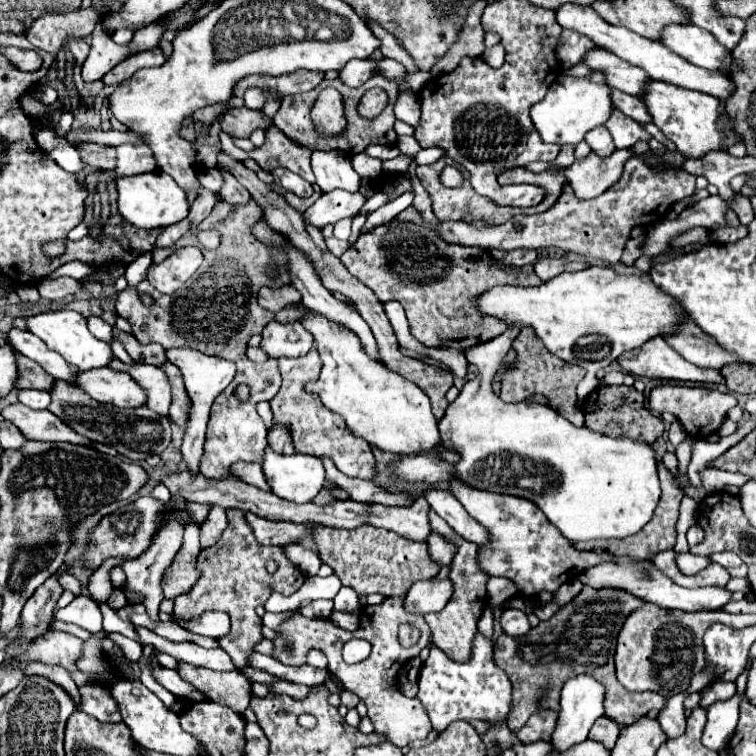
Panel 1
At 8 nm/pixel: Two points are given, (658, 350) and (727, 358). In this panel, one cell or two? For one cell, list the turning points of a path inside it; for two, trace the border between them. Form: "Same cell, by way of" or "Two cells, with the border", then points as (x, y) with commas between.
Two cells, with the border (666, 339), (666, 342), (688, 362), (704, 368), (721, 369)

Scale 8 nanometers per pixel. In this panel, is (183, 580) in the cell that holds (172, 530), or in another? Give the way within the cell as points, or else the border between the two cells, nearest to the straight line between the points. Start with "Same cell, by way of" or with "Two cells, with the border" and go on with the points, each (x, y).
Two cells, with the border (165, 599), (161, 587), (162, 576), (170, 567), (170, 564), (172, 564), (177, 556), (178, 550), (181, 548), (185, 527)

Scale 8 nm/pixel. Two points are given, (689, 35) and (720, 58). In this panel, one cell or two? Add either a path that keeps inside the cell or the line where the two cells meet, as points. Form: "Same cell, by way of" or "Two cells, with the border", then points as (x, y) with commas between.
Same cell, by way of (706, 46)

